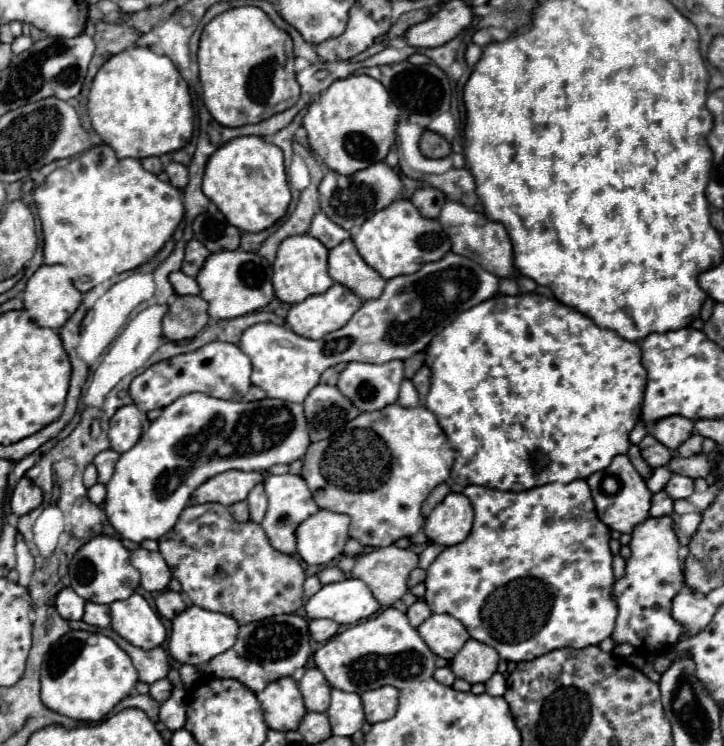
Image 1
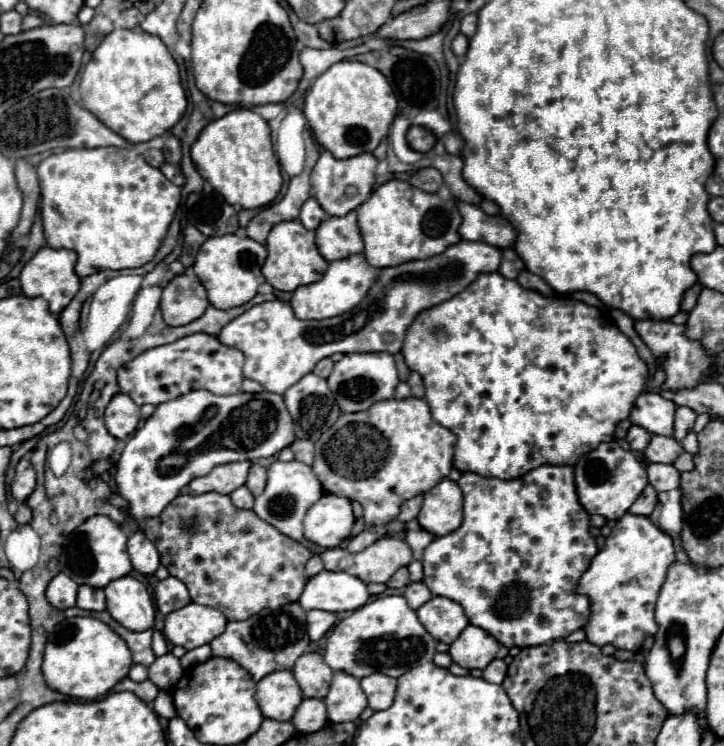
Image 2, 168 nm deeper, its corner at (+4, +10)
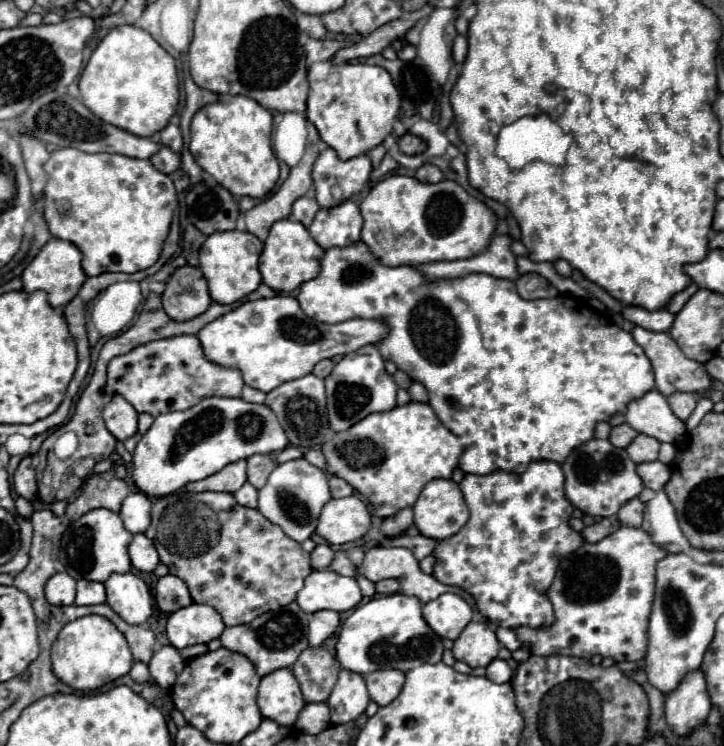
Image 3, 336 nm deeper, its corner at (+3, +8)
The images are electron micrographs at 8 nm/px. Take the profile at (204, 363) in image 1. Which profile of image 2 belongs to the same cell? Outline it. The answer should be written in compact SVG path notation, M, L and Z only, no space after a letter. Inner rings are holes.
M192 334L184 336L172 344L156 346L128 364L120 366L118 386L124 394L128 394L138 406L152 404L158 406L162 402L174 400L176 396L184 396L190 390L208 390L212 394L236 394L242 386L242 366L244 354L236 348L224 346L216 340L216 336L208 334Z

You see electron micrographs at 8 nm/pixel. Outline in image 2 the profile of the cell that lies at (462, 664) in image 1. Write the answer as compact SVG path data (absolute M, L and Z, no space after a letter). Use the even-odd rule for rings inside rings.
M468 624L458 640L450 644L448 654L452 656L452 662L460 664L462 668L484 670L496 658L498 648L500 644L486 630Z

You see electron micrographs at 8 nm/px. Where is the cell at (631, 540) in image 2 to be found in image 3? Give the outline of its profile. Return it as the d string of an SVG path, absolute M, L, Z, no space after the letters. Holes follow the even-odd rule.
M621 524L613 534L603 538L597 544L585 544L575 556L561 560L557 570L557 578L549 590L549 600L555 608L555 622L547 628L517 628L517 636L523 644L531 648L531 654L549 656L549 654L565 654L565 656L579 656L591 658L595 654L611 656L615 662L625 660L643 660L647 654L649 638L649 614L655 598L655 568L657 562L667 556L667 550L661 548L651 540L651 536L643 528L633 528Z

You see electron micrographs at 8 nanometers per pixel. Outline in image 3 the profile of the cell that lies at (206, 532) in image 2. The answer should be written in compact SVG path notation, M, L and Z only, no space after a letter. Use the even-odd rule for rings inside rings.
M179 492L159 498L151 508L151 524L155 528L153 540L159 560L169 568L169 574L179 576L187 584L193 602L213 606L227 626L249 624L265 612L289 606L311 574L311 558L299 542L293 542L259 510L237 506L233 494L227 492Z

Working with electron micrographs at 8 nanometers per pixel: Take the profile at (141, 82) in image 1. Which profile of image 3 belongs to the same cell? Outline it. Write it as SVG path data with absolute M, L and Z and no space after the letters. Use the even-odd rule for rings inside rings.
M137 26L113 28L91 54L81 80L81 100L97 118L141 138L161 132L179 106L179 80L173 56Z

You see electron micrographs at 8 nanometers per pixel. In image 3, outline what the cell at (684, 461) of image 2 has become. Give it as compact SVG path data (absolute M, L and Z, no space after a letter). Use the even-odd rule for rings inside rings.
M661 444L659 460L661 460L663 464L673 464L673 462L675 462L675 454L677 454L675 444Z

